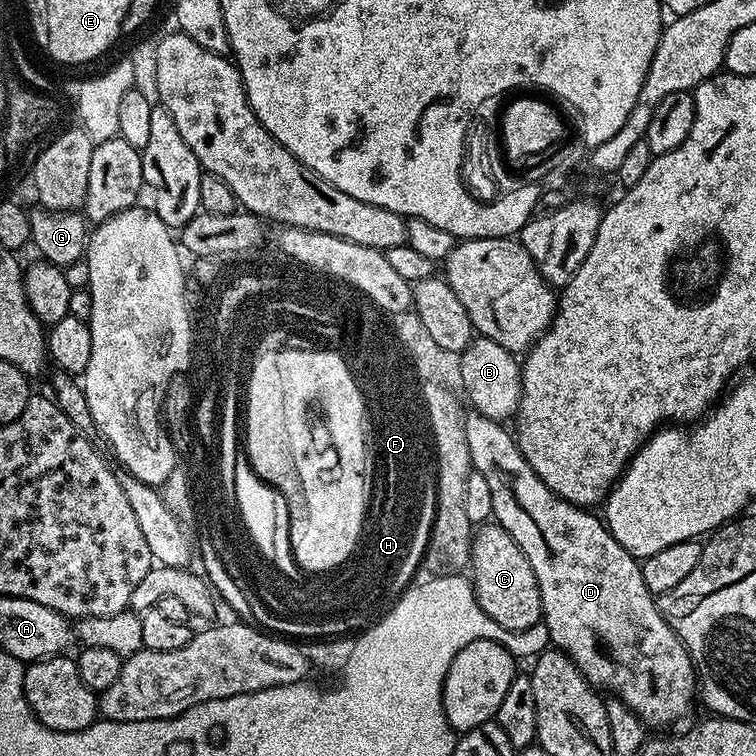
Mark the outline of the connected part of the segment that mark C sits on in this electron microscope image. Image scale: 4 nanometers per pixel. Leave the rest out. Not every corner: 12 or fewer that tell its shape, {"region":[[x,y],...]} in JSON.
{"region":[[495,522],[475,533],[476,600],[506,630],[541,623],[526,554]]}

